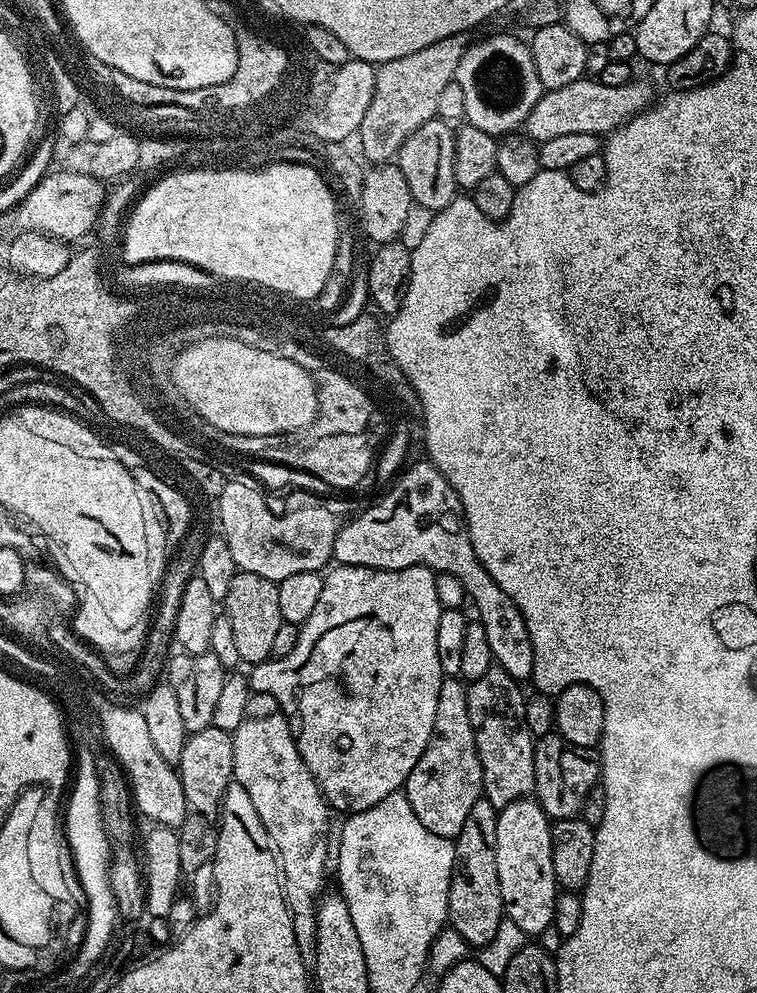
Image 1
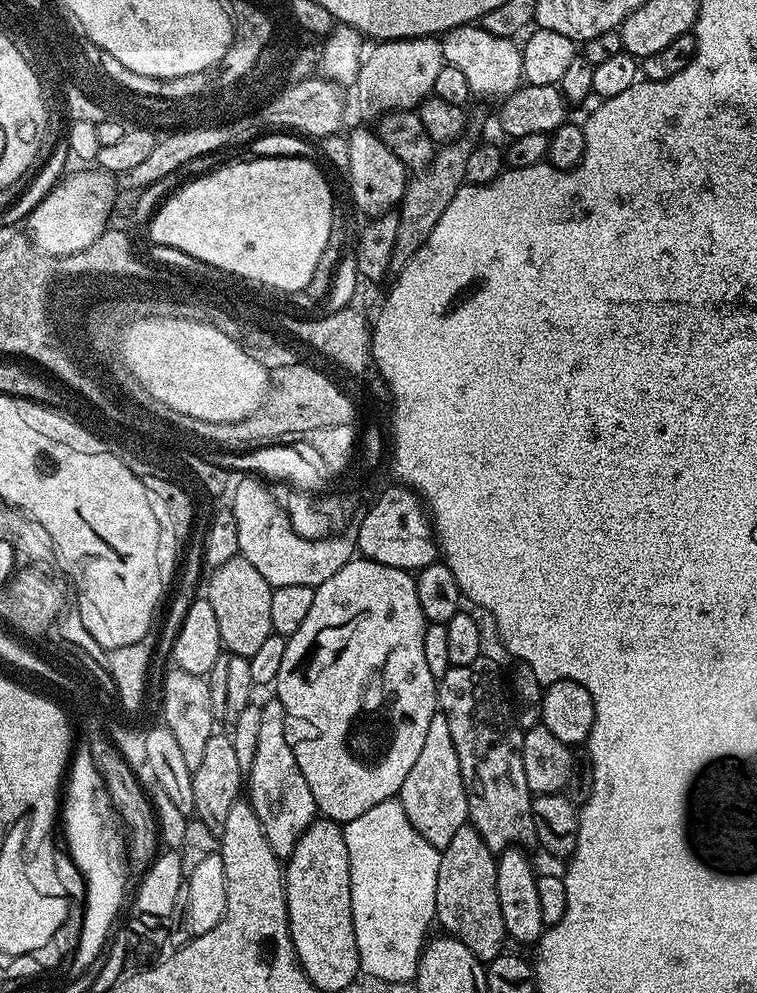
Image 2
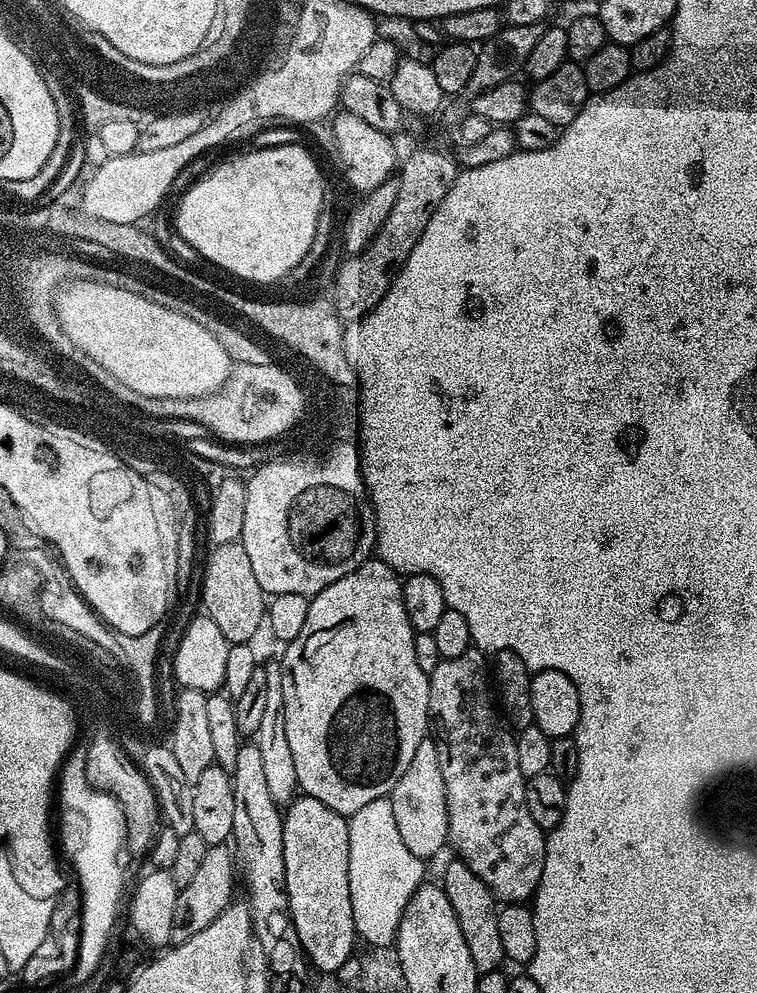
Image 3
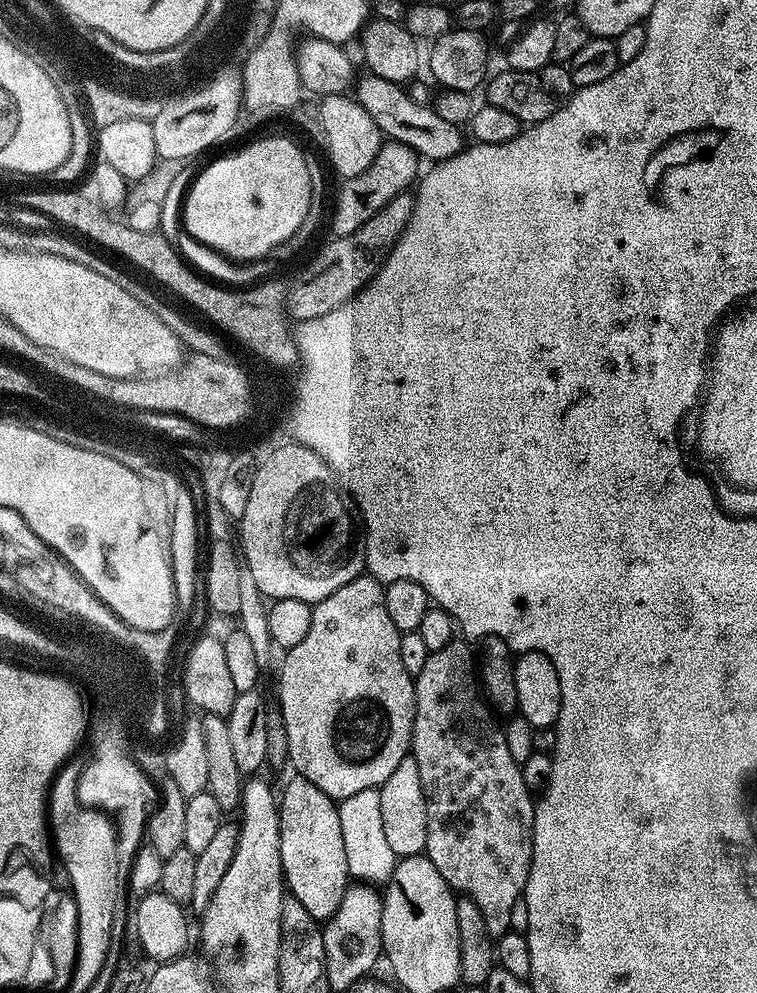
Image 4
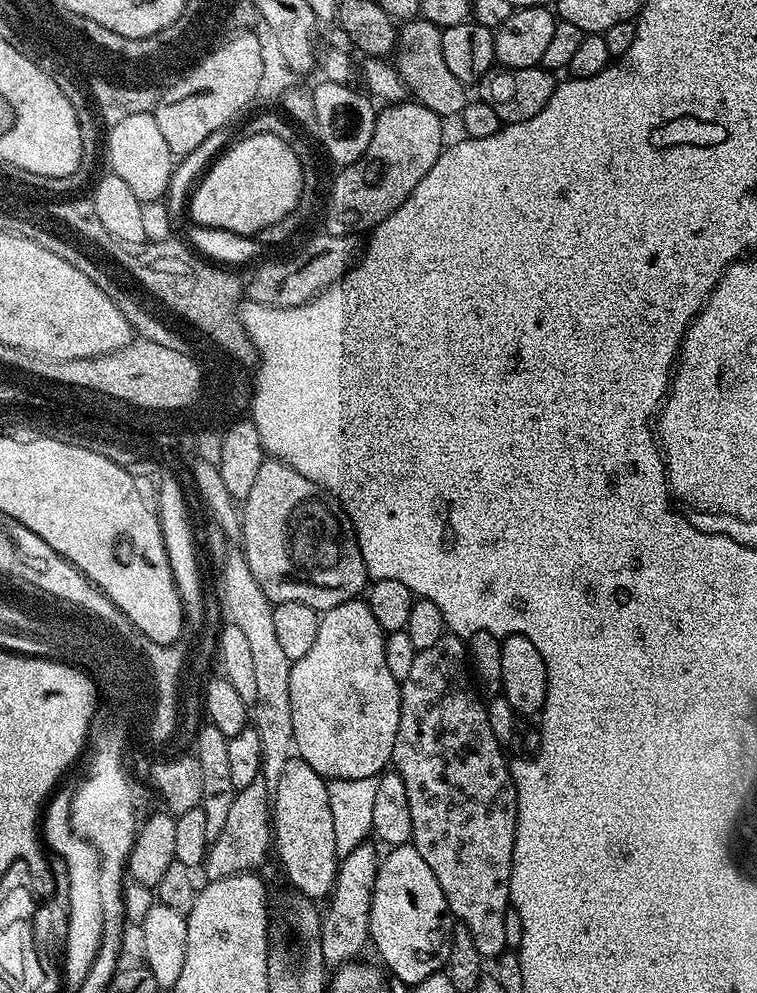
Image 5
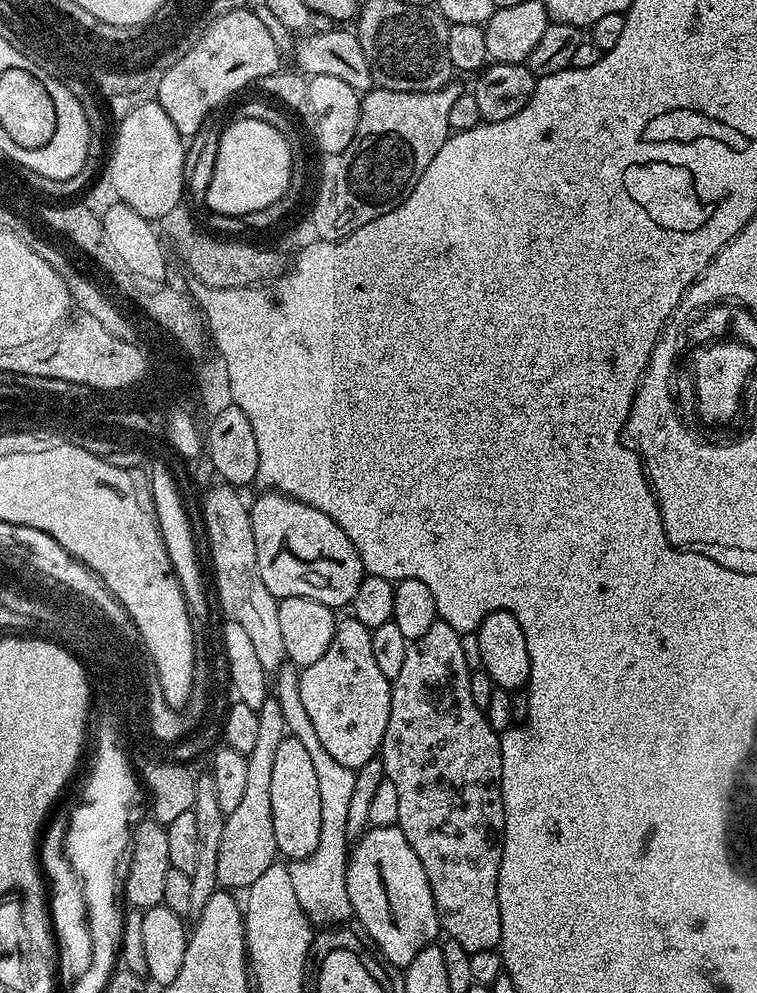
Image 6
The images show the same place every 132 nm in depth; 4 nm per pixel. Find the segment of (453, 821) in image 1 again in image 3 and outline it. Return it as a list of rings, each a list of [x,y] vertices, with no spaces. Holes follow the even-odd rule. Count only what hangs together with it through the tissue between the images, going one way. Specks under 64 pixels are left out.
[[[426,738],[418,742],[418,751],[410,766],[406,766],[402,778],[394,785],[390,793],[390,799],[394,806],[394,823],[398,825],[398,834],[402,834],[402,843],[408,847],[410,854],[414,854],[420,860],[431,861],[431,856],[439,854],[448,844],[448,811],[446,810],[446,782],[442,782],[442,766],[438,766],[438,746],[435,739]]]

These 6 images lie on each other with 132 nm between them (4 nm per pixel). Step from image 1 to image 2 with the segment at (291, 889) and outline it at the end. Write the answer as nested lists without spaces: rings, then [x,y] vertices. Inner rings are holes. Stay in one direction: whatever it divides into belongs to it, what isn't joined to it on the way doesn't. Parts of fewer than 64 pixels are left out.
[[[275,698],[269,700],[269,704],[262,707],[262,726],[254,741],[252,770],[246,778],[246,796],[266,834],[266,842],[270,842],[270,850],[274,850],[277,858],[287,858],[318,813],[314,794],[310,794],[310,786],[306,786],[306,778],[302,778],[302,770],[298,770],[294,758],[290,728],[284,725],[286,713],[282,702]]]

